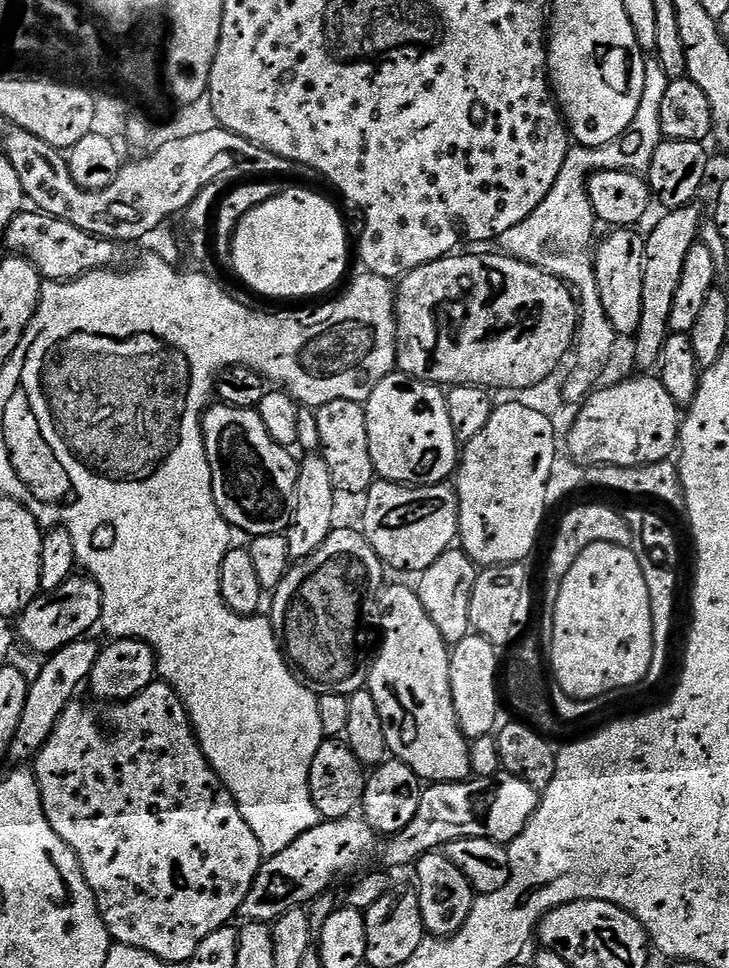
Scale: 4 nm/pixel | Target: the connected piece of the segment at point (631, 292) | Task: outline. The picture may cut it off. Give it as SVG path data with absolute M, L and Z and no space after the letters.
M617 228L609 233L609 236L594 248L594 293L601 298L606 317L610 320L617 337L632 338L638 330L638 321L642 319L644 236L639 231L626 228Z

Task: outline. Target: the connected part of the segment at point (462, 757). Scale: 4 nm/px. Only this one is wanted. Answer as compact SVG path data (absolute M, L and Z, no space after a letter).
M389 583L387 587L379 593L380 596L380 628L384 631L384 641L380 644L380 653L377 654L376 660L371 661L370 671L368 674L367 691L372 693L374 706L378 706L378 718L382 718L382 730L386 730L386 742L388 743L389 753L395 759L402 761L414 774L419 776L421 781L431 782L433 784L459 784L467 781L472 776L472 763L468 753L470 744L463 732L460 731L460 723L456 720L456 711L452 701L452 691L450 690L450 645L438 634L438 626L430 622L430 614L422 606L422 602L415 594L411 587L404 584Z

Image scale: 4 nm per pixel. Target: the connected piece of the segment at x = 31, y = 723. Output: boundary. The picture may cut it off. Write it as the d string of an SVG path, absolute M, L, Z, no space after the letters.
M81 638L62 646L51 653L41 663L38 678L34 678L28 685L26 706L22 710L22 718L16 727L16 739L10 745L11 759L24 762L33 754L39 752L40 747L50 738L58 718L73 703L76 687L87 681L88 675L94 670L94 662L98 662L101 645L95 644L92 638Z

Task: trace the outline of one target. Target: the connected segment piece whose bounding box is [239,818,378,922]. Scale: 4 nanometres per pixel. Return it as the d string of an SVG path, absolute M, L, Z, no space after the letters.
M363 818L324 820L318 826L306 830L302 838L294 838L282 854L267 857L261 863L256 881L250 886L250 894L242 902L239 915L248 922L275 922L292 908L311 905L316 897L329 891L332 883L343 872L363 869L372 851L378 848L378 834Z

